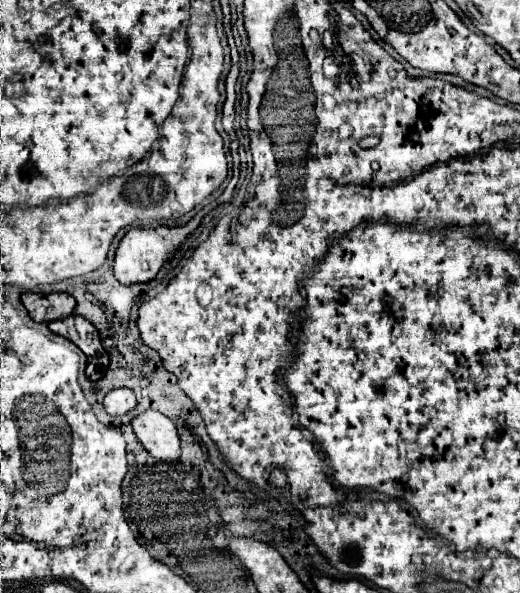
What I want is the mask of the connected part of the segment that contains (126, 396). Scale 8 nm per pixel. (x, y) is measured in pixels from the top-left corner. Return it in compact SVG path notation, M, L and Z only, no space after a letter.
M116 388L106 394L104 398L104 408L108 414L128 414L136 408L136 396L130 388Z

